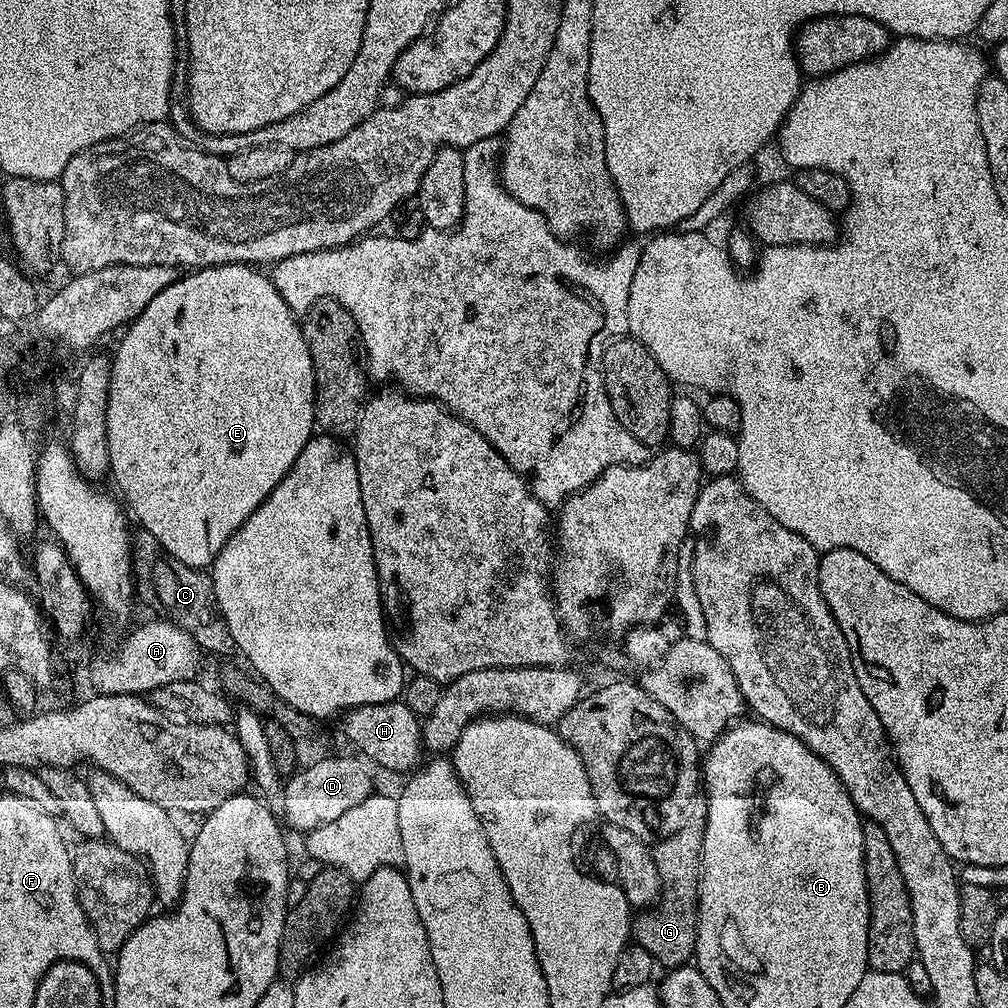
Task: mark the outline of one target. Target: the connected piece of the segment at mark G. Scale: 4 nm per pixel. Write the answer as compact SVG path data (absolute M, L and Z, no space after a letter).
M693 822L685 823L673 836L663 837L660 845L652 848L654 866L658 868L660 875L660 898L655 905L647 910L641 911L633 919L630 936L635 943L640 944L646 950L650 950L652 959L657 965L671 970L687 964L693 959L696 951L696 881L700 871L700 851L702 850L702 838L704 837L701 825Z

